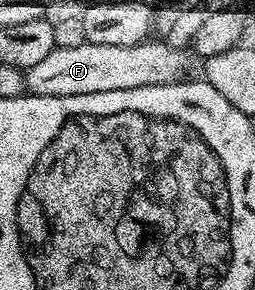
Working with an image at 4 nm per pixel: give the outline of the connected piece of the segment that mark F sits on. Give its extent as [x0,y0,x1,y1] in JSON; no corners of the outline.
[24,38,198,96]

